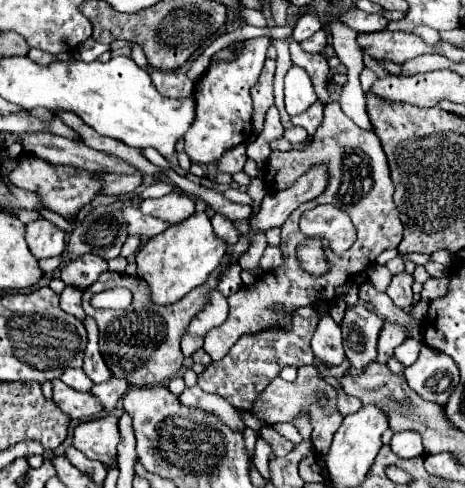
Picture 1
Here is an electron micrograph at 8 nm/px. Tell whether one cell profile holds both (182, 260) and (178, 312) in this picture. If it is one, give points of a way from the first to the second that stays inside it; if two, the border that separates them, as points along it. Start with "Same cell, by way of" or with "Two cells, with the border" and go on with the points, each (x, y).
Two cells, with the border (142, 278), (150, 289), (151, 301), (157, 305), (168, 305), (179, 302), (188, 292), (205, 284), (208, 276), (214, 270), (217, 270), (222, 262)

